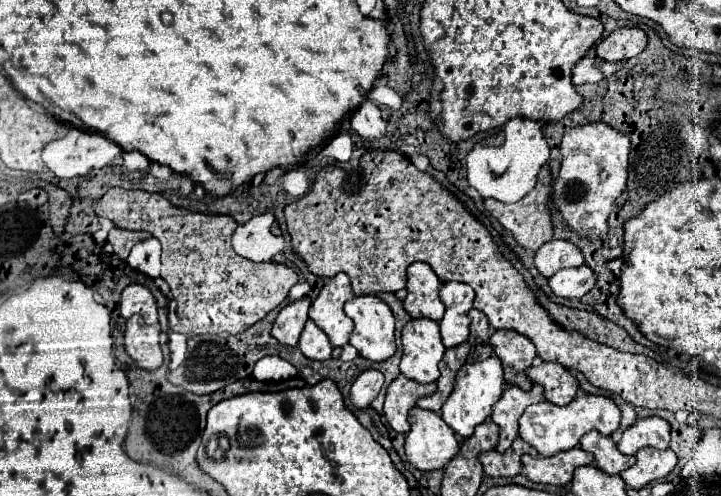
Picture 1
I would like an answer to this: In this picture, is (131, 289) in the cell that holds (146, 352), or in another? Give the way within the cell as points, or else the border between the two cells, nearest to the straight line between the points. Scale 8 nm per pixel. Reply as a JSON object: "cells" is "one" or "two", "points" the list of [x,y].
{"cells":"two","points":[[124,320],[131,318],[133,315],[139,314],[144,319],[144,322],[147,322],[149,325],[158,323]]}

